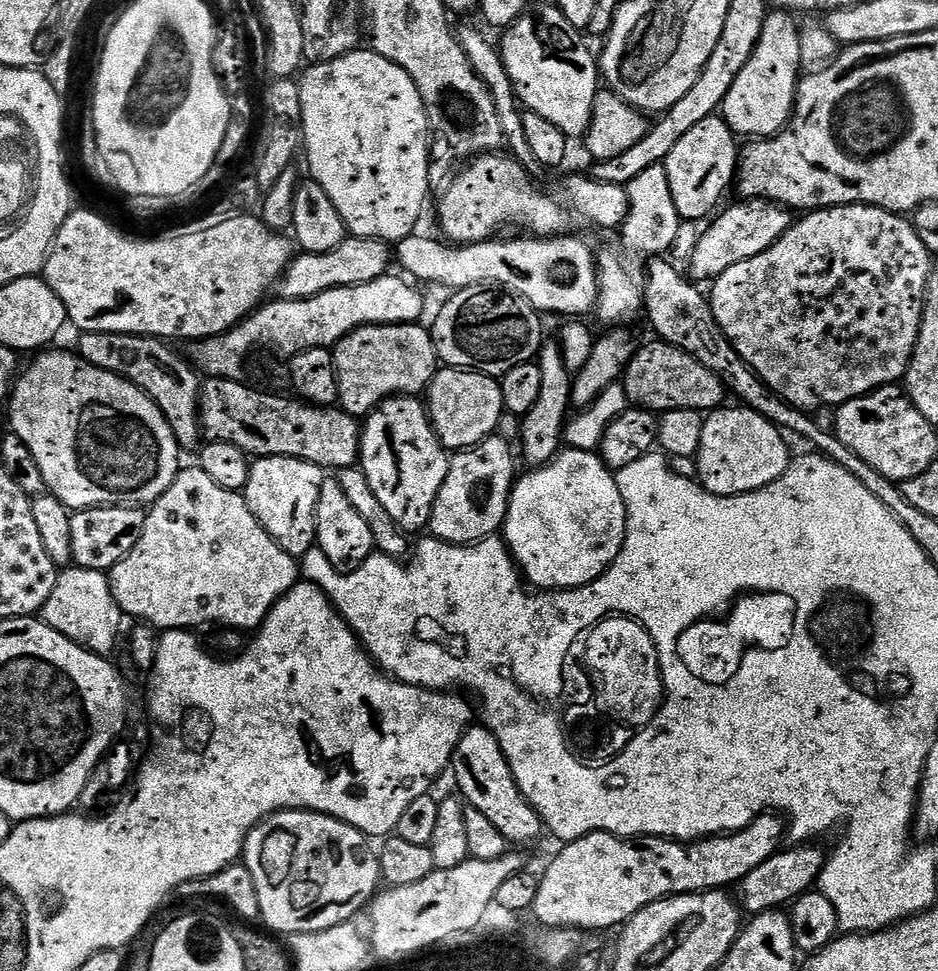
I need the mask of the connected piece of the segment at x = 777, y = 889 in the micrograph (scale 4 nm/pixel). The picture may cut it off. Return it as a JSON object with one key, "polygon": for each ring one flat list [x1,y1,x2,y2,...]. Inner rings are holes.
{"polygon":[[812,842,792,846,789,847,789,852,781,850,766,858,762,866,754,866,754,870,750,870,750,874,746,874,738,884,738,903,741,909,748,914,780,910,791,905,805,892,813,891,826,859,825,849,815,848,816,846]]}

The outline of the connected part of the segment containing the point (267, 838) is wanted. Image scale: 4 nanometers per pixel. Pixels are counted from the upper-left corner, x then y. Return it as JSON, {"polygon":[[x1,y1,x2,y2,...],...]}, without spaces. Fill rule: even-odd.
{"polygon":[[303,810,276,812,272,816,267,816,265,820,260,821,248,834,248,841,245,842,242,853,242,863,250,870,250,874,254,874,254,890,258,890,259,919,261,921,264,920,265,925,263,924,263,927,273,933,286,932,285,934,291,937,304,932,330,930,331,927,351,921,356,916,354,915,355,912,363,913,368,905,372,903,373,896,377,895,378,889,382,884,377,853,368,844,371,844,369,837,365,836,357,828,352,828,349,824,344,824,332,816,324,816,320,812,305,812]]}

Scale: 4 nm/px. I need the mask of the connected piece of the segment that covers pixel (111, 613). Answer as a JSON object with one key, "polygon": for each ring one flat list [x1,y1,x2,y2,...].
{"polygon":[[69,566,56,577,56,585,42,609,42,619,58,634,70,638,90,651,105,658,111,657,120,636,122,613,118,602,114,602,108,576,98,570]]}

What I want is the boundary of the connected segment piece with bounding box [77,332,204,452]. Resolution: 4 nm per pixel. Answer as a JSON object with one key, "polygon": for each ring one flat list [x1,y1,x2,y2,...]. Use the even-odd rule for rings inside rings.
{"polygon":[[85,332,79,338,78,354,84,360,108,372,119,373,155,400,183,451,195,451,201,445,204,436,200,426,202,380,186,358,185,361,171,349,171,345,157,337,134,336,122,332]]}

